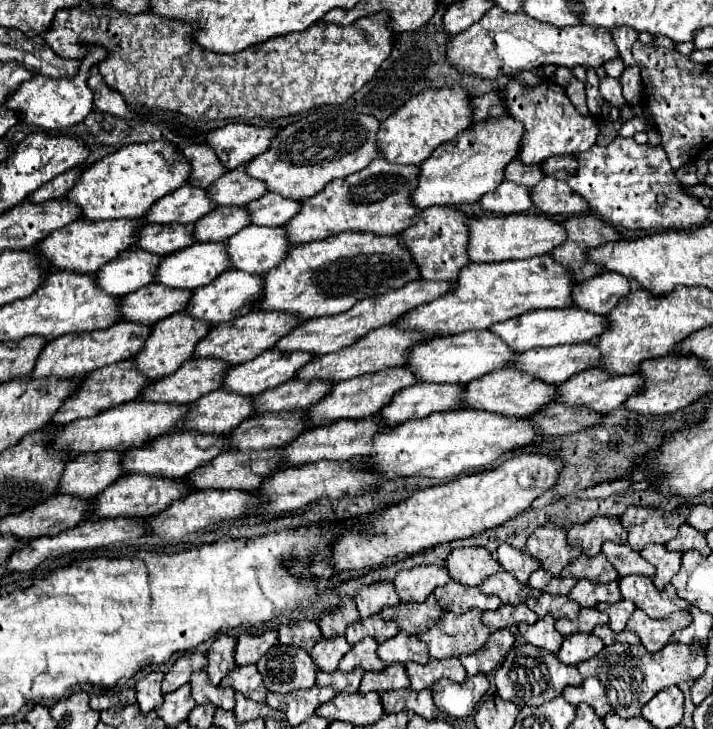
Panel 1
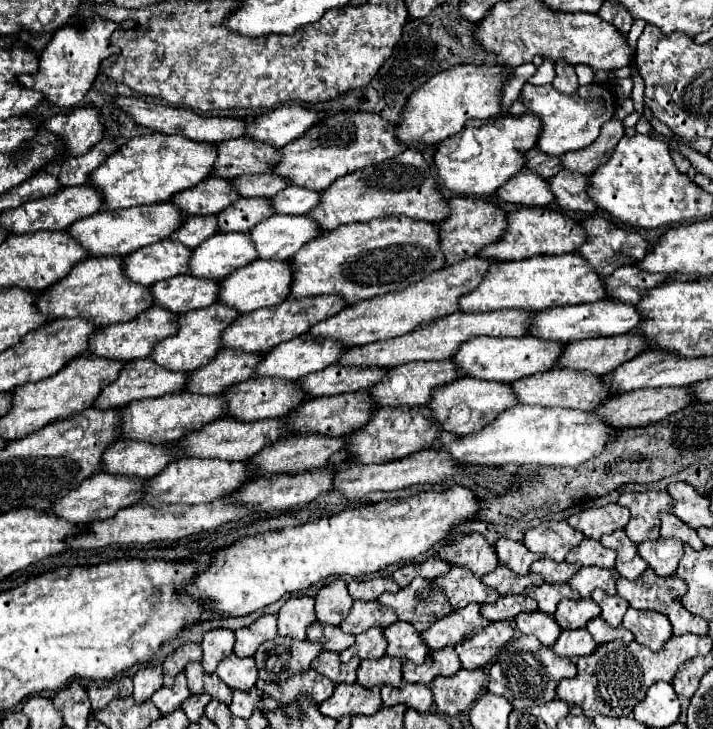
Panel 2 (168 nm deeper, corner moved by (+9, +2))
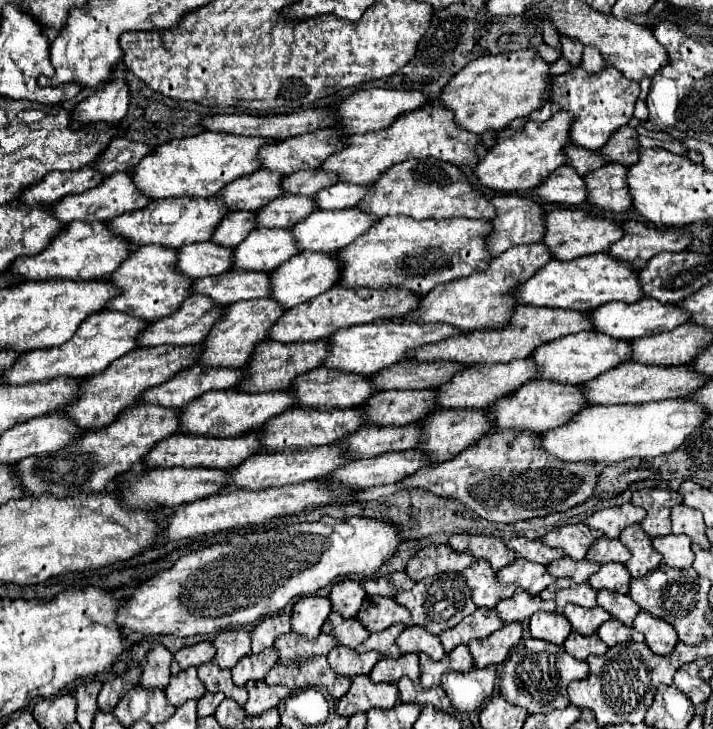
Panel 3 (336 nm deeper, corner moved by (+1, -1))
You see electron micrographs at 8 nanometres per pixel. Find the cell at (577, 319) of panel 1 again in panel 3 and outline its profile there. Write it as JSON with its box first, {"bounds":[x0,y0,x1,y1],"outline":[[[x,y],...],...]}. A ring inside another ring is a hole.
{"bounds":[588,297,688,339],"outline":[[[642,297],[636,303],[604,303],[602,307],[594,309],[588,313],[592,319],[592,329],[596,333],[604,333],[610,335],[614,339],[636,339],[636,337],[644,337],[644,335],[654,335],[658,331],[630,331],[630,329],[664,329],[664,331],[672,331],[678,325],[684,325],[688,321],[688,313],[684,313],[682,309],[674,307],[674,305],[662,305],[656,299],[650,297]]]}

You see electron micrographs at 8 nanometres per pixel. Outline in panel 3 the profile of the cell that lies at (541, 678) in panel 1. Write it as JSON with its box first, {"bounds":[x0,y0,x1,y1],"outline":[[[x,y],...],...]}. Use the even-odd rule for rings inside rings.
{"bounds":[500,647,586,713],"outline":[[[516,647],[500,671],[500,695],[508,703],[524,707],[528,713],[550,713],[554,709],[564,709],[570,703],[566,685],[574,679],[586,679],[586,675],[586,661],[576,661],[564,651],[564,647],[552,647],[540,653],[534,653],[526,647]]]}

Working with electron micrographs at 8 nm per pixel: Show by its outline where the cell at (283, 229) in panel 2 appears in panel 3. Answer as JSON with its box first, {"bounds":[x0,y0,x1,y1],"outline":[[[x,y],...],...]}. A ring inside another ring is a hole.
{"bounds":[290,209,376,253],"outline":[[[356,209],[312,211],[290,231],[294,233],[300,253],[334,253],[368,231],[374,221],[376,215],[368,215]]]}

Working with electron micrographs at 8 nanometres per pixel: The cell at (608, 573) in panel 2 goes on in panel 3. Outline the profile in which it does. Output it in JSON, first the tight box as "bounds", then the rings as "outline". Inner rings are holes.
{"bounds":[588,563,630,593],"outline":[[[606,563],[600,567],[598,573],[594,573],[588,583],[590,587],[594,587],[596,591],[600,589],[608,589],[614,593],[628,593],[628,585],[630,585],[630,573],[624,565],[620,563]]]}

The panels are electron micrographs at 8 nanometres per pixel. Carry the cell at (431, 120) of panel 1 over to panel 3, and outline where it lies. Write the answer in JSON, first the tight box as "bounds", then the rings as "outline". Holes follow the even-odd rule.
{"bounds":[440,49,550,133],"outline":[[[520,49],[514,53],[500,53],[490,57],[480,57],[468,63],[446,87],[442,87],[440,105],[454,113],[454,123],[458,127],[484,133],[486,129],[500,131],[516,117],[528,117],[540,107],[542,99],[548,99],[550,75],[548,63],[538,57],[536,49]]]}

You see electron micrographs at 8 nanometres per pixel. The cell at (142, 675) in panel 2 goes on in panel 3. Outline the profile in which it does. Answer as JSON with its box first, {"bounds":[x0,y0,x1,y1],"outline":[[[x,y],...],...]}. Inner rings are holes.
{"bounds":[140,645,172,689],"outline":[[[154,645],[154,649],[148,653],[140,685],[144,689],[166,689],[170,679],[170,663],[172,663],[170,651],[162,645]]]}

